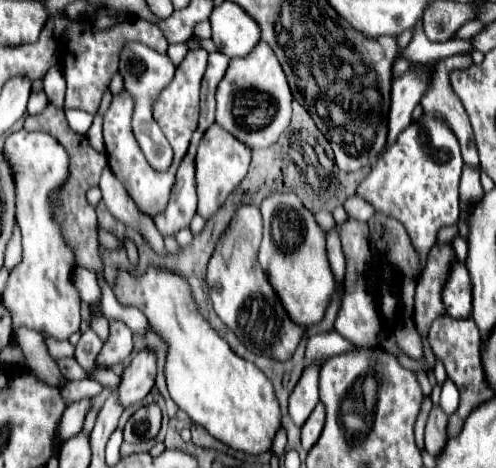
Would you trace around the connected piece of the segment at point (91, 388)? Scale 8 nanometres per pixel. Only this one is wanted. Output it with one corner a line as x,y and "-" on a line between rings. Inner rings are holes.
81,380
81,382
69,382
63,390
63,398
67,398
67,404
75,402
75,398
93,398
97,394
103,392
103,386
99,382
93,382
93,380

